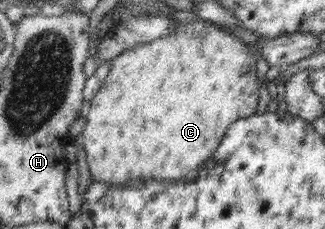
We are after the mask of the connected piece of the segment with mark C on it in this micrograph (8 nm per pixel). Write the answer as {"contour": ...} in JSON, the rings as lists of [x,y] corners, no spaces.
{"contour":[[[190,21],[180,23],[177,29],[168,36],[157,38],[143,45],[136,45],[111,59],[109,73],[102,81],[102,86],[90,101],[90,106],[85,110],[86,126],[80,133],[79,144],[86,152],[87,163],[94,181],[109,185],[121,185],[130,179],[158,179],[171,181],[178,179],[192,180],[198,176],[201,164],[212,156],[218,148],[226,129],[235,120],[245,119],[256,114],[258,109],[258,78],[256,77],[257,56],[248,48],[248,45],[236,37],[230,30],[221,28],[209,21]]]}

